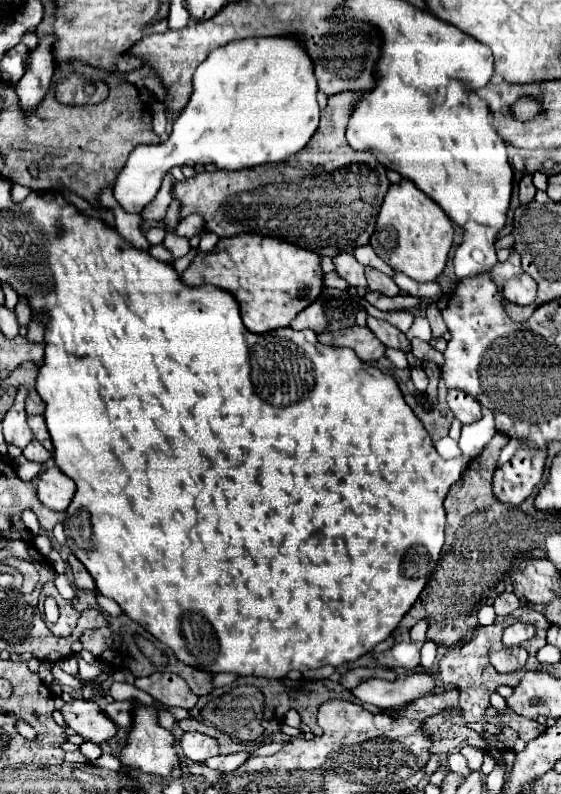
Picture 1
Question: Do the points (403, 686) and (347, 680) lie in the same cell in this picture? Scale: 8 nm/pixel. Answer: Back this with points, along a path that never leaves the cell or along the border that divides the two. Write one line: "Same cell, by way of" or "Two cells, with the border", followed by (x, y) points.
Two cells, with the border (352, 690), (354, 690), (356, 687), (359, 687), (360, 683), (363, 683), (368, 679), (384, 678), (393, 681), (397, 679), (397, 676), (399, 674)

